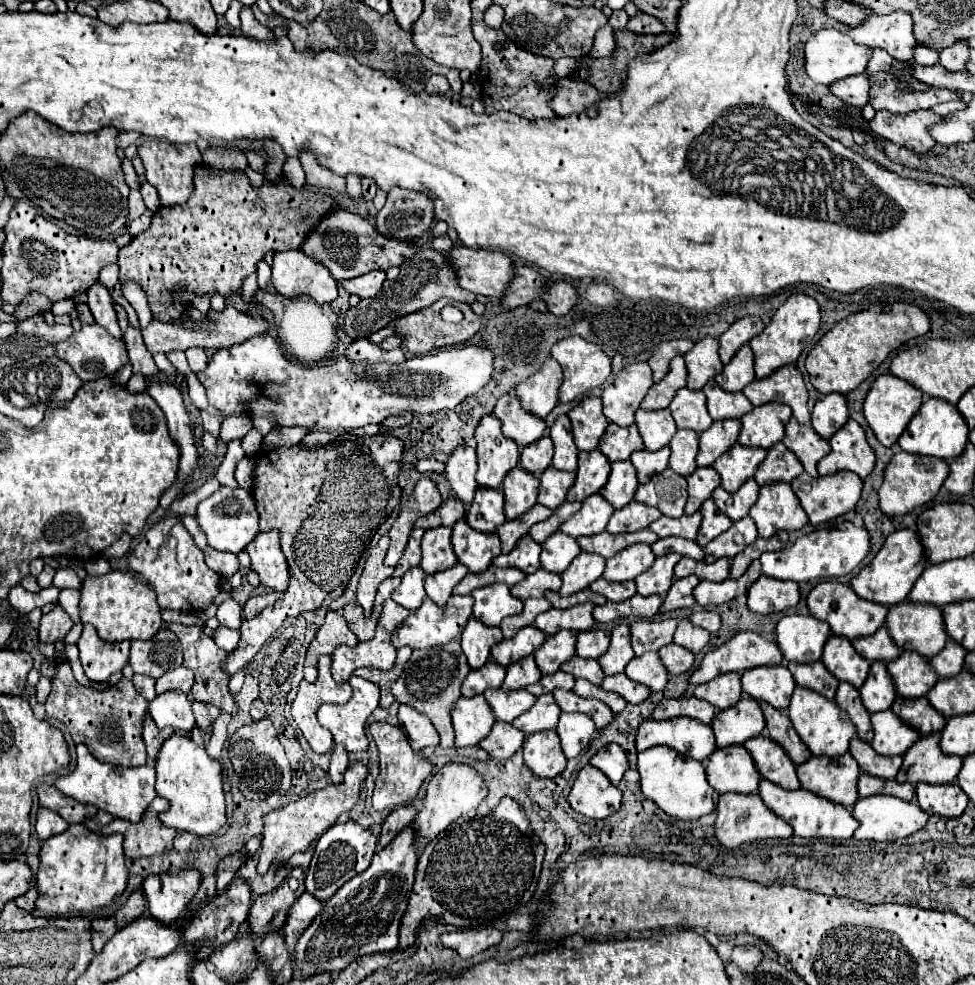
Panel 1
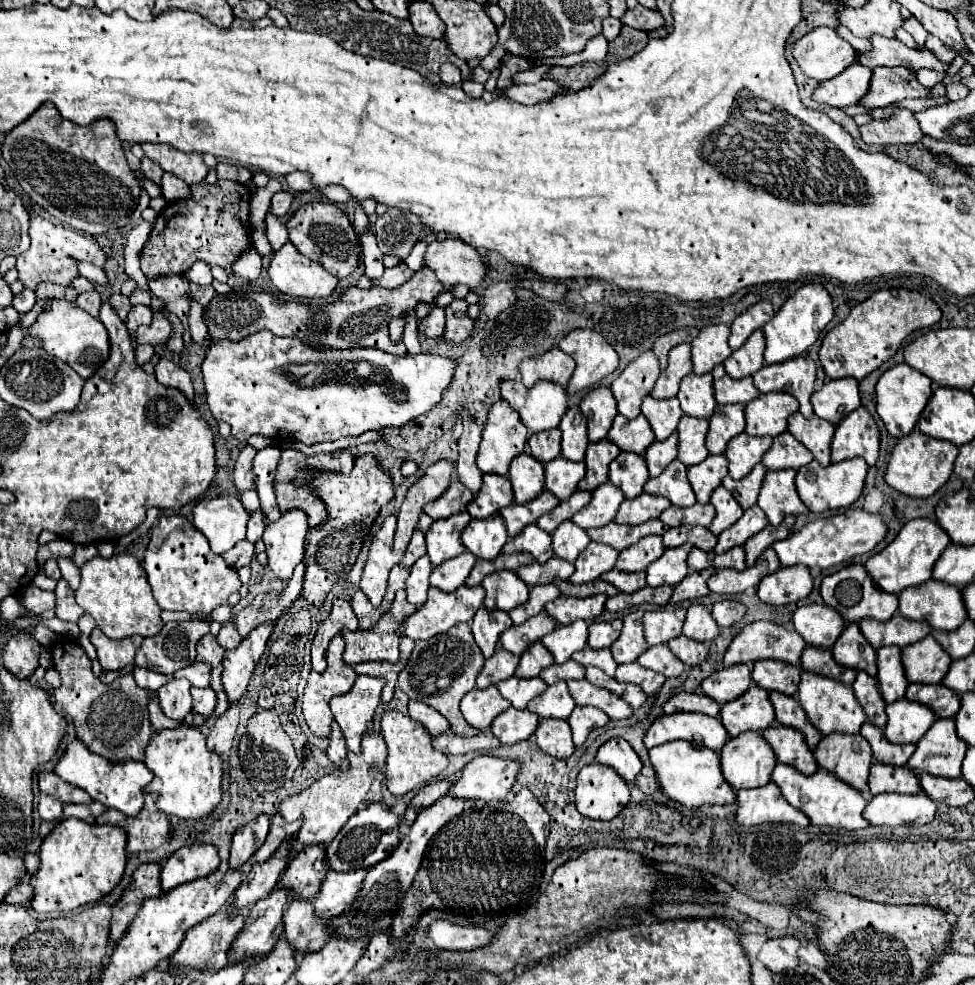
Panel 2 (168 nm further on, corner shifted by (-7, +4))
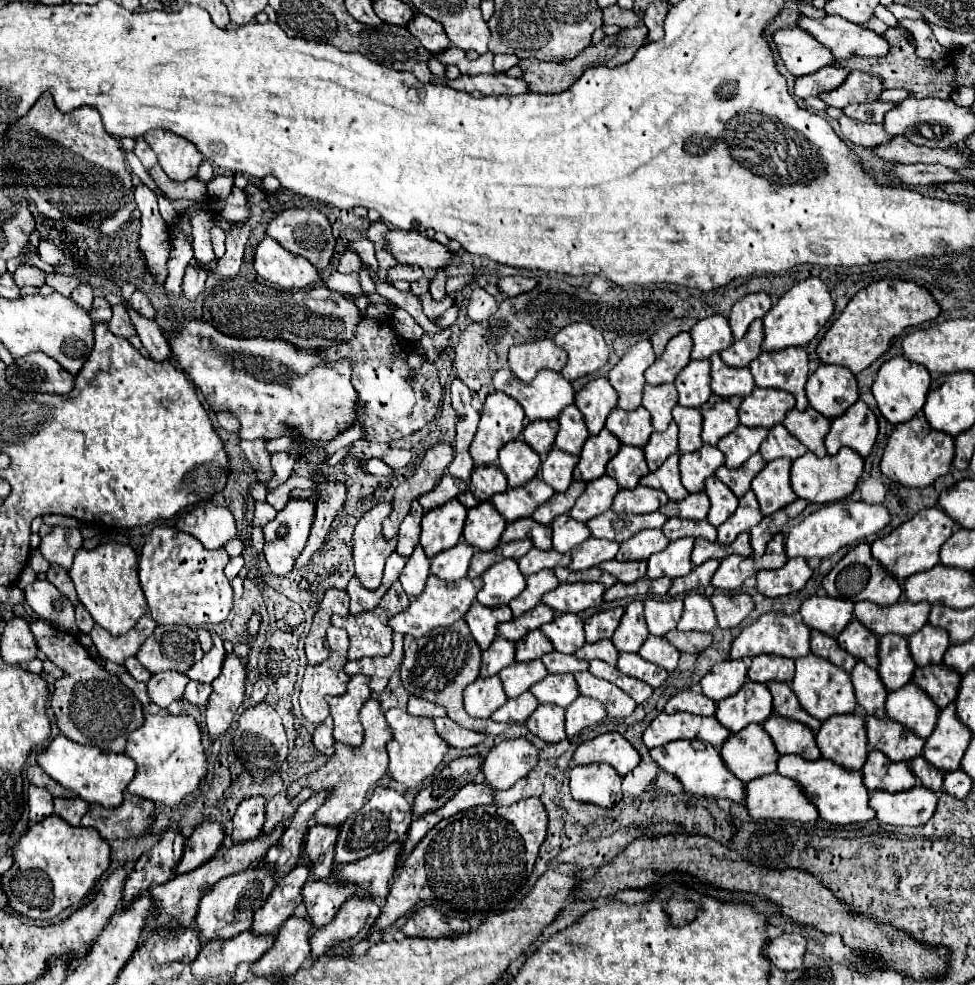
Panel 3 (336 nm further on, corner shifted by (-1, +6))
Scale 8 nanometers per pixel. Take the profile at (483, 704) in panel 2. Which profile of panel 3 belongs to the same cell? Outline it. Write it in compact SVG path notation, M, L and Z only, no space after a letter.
M476 679L464 689L464 709L468 715L478 719L488 719L496 709L500 709L508 701L500 679Z

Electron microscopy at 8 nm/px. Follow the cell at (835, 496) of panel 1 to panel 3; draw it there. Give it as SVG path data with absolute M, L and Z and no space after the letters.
M842 447L842 451L838 451L836 455L826 455L822 459L808 451L806 455L792 461L792 475L790 475L792 491L800 499L806 499L808 503L828 505L832 501L840 501L840 499L848 497L854 491L854 487L862 475L862 469L864 469L864 461L862 461L862 457L856 455L854 449Z

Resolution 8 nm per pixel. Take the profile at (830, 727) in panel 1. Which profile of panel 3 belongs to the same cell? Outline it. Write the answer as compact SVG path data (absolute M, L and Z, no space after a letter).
M812 653L796 659L796 673L790 687L796 693L804 711L808 711L814 719L824 721L832 715L850 715L856 711L856 697L850 683L850 675L842 667L836 667L826 659L814 657Z

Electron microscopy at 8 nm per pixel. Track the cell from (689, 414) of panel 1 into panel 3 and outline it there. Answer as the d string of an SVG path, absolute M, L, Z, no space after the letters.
M690 361L676 377L676 389L678 389L678 405L682 407L702 407L710 391L710 361Z

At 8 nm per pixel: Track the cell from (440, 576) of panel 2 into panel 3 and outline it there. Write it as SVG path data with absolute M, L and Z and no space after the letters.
M460 541L452 549L442 551L434 559L430 559L432 561L430 569L442 581L458 581L458 579L466 577L472 553L474 553L474 549L468 543Z

